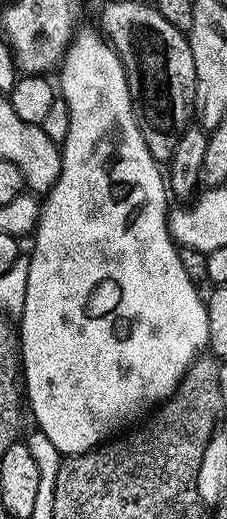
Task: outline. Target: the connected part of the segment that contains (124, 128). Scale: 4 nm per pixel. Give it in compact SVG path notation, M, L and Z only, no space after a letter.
M86 29L83 31L75 32L74 36L70 38L70 44L67 45L65 53L62 55L60 62L62 74L56 77L57 84L60 86L60 97L66 101L68 107L68 115L70 122L68 123L68 133L66 140L60 145L62 151L62 170L56 179L56 183L50 188L49 193L45 194L44 200L40 205L40 212L38 214L38 224L34 226L32 240L34 240L34 254L28 257L30 266L28 267L28 287L24 295L24 307L20 314L20 356L22 359L22 380L24 382L24 397L28 402L28 409L34 412L34 421L38 424L40 432L46 436L46 441L54 449L59 449L62 455L73 455L76 453L87 453L90 449L96 449L99 445L103 444L107 439L113 438L119 432L118 428L121 427L125 421L133 419L137 413L142 413L153 410L155 406L166 400L166 398L173 395L174 390L182 383L183 375L188 371L188 367L193 363L195 357L199 356L207 348L206 340L208 339L208 315L206 314L206 303L203 294L198 294L196 286L190 282L190 273L186 270L186 265L182 262L183 254L180 252L179 246L176 244L173 237L170 236L170 227L168 224L168 204L166 205L166 197L168 198L168 185L164 180L164 173L160 170L159 162L154 160L153 155L148 151L148 143L144 143L144 135L138 126L138 120L134 118L134 102L130 100L130 88L128 87L128 79L126 72L122 66L122 61L118 58L118 53L114 50L114 46L106 40L101 32Z

